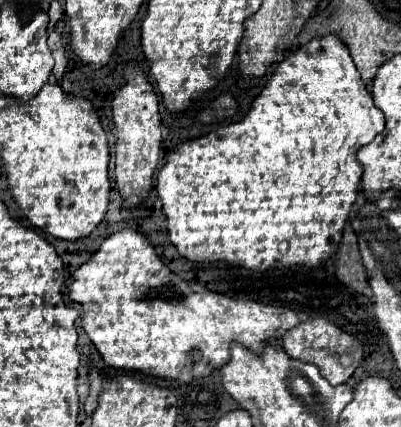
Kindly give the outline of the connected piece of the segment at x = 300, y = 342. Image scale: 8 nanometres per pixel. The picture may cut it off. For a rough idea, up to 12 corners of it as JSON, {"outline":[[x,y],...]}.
{"outline":[[331,319],[281,337],[289,357],[315,363],[331,385],[359,367],[363,345]]}

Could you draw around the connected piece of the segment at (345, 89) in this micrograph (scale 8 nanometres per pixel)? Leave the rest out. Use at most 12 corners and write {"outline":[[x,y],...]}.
{"outline":[[335,33],[169,151],[171,243],[315,267],[385,119]]}

